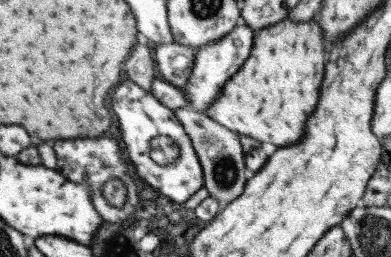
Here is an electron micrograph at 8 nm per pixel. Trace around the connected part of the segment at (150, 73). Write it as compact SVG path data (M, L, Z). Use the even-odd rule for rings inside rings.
M138 36L138 41L132 46L132 52L128 54L128 60L124 60L126 76L146 92L151 92L152 81L157 77L152 54L150 43L146 38Z

